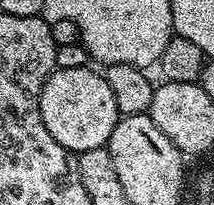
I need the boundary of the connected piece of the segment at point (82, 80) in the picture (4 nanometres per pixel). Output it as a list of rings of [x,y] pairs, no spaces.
[[[89,66],[54,70],[41,89],[39,108],[47,132],[70,152],[105,146],[119,117],[111,84],[107,84],[104,73],[96,74]]]

